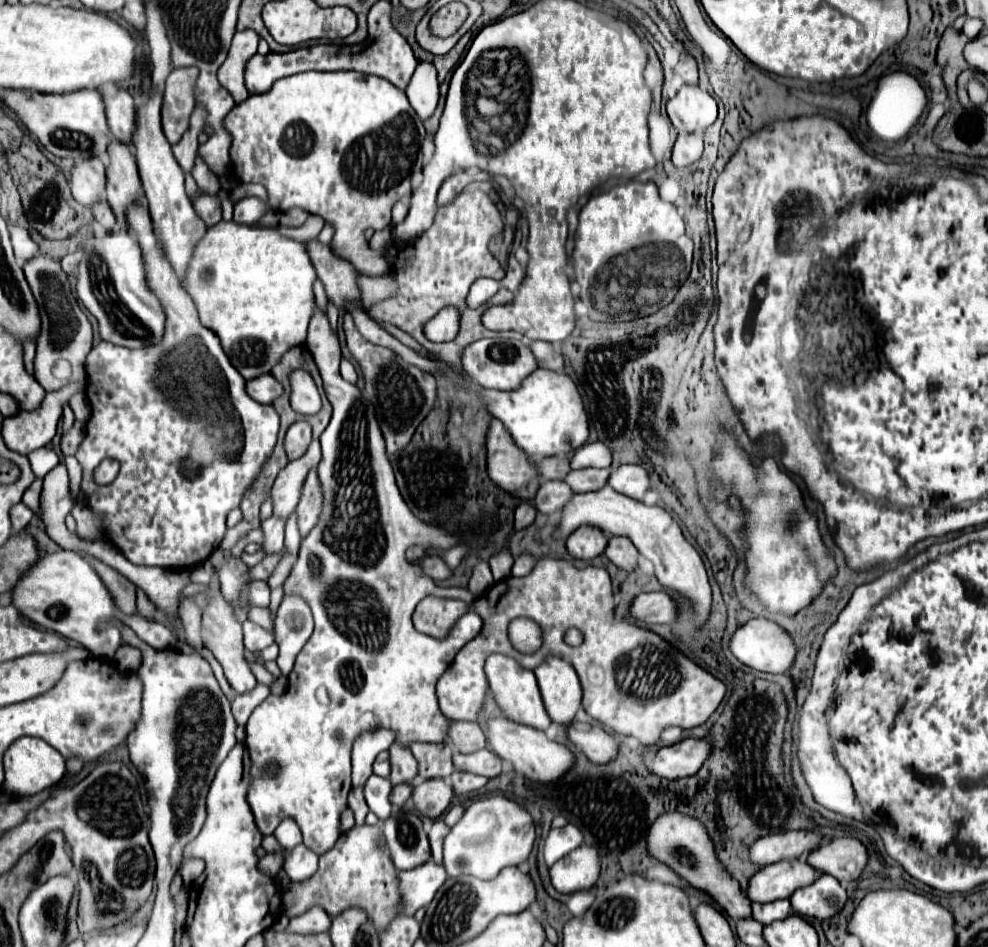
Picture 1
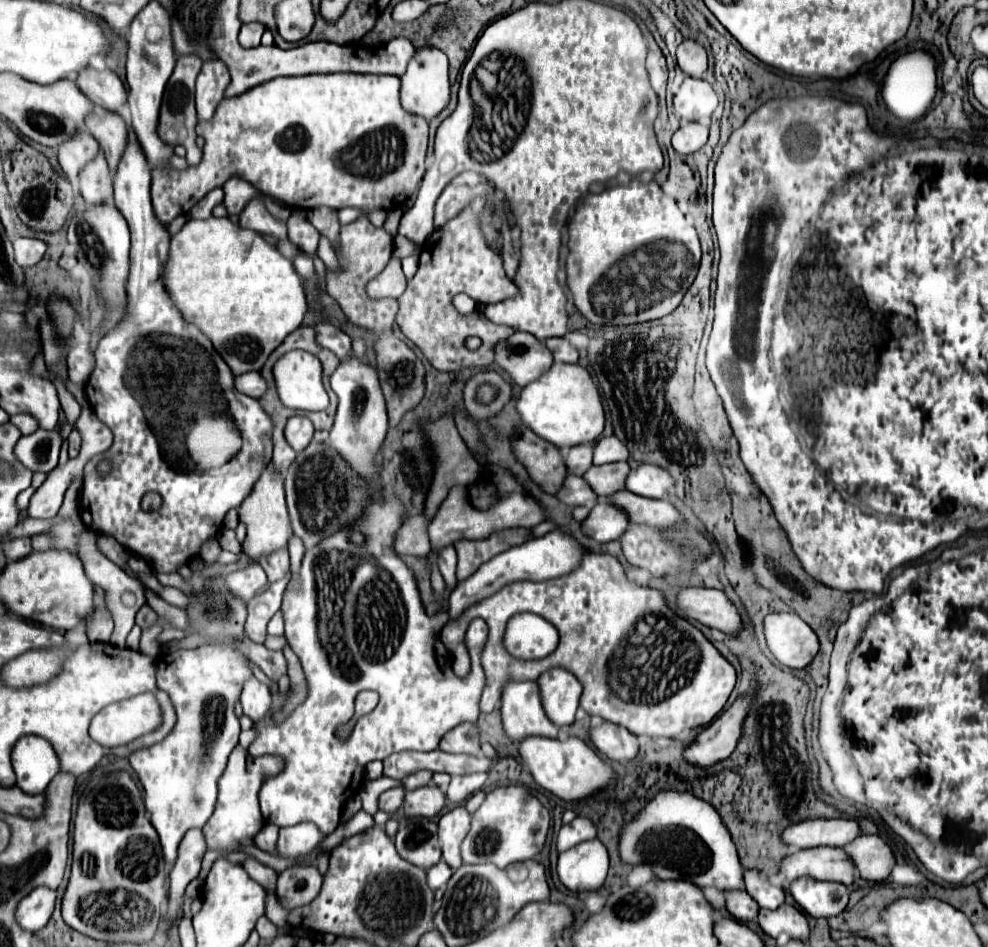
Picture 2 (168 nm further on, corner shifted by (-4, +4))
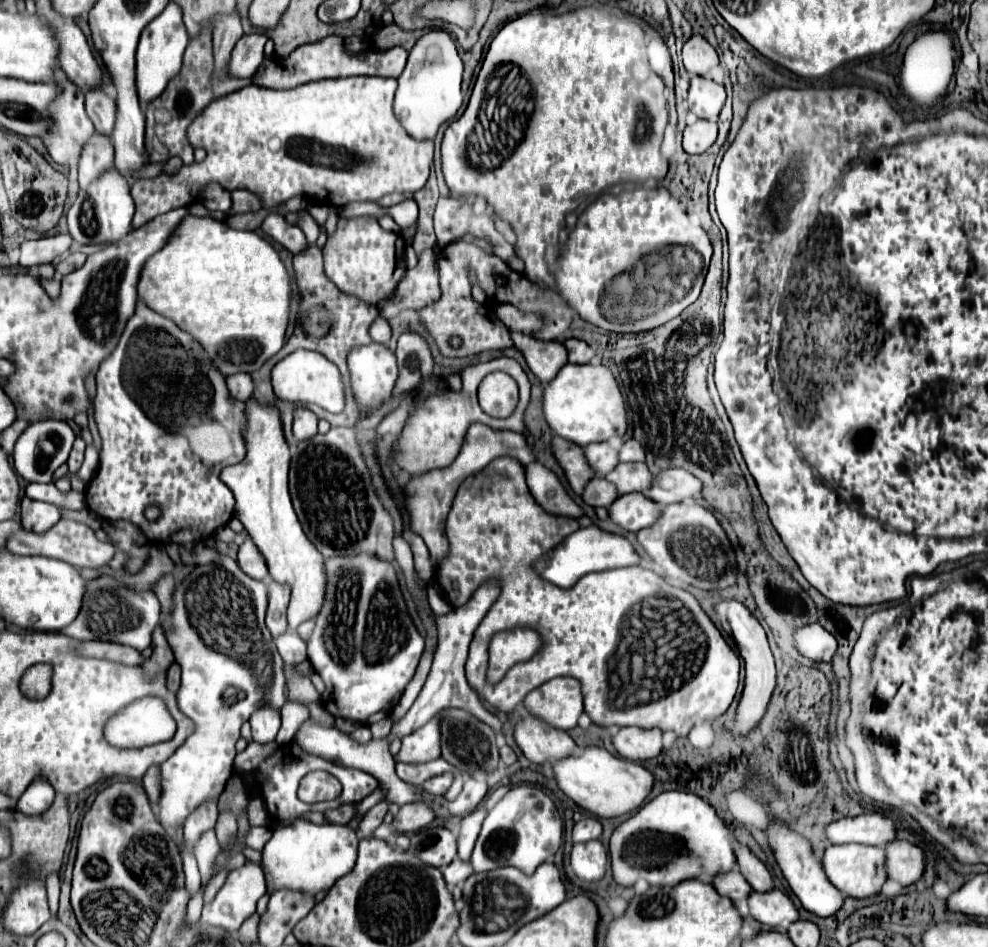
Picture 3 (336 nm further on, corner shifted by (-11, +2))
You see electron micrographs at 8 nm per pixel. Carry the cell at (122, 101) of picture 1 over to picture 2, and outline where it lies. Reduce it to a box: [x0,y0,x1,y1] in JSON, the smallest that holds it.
[77,67,127,111]

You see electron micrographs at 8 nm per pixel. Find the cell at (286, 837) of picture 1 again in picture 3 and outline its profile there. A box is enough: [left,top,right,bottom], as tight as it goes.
[262,819,358,893]

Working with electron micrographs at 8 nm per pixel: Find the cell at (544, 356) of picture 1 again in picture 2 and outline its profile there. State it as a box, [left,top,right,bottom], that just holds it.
[545,337,579,363]

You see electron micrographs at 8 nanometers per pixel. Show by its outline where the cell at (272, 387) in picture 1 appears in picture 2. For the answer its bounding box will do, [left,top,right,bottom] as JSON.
[235,371,267,399]

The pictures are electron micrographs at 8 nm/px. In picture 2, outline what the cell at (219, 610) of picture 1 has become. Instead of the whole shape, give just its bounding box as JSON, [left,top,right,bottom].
[241,679,271,723]

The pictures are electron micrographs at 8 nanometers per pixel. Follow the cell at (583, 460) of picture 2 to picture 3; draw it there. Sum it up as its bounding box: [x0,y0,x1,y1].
[584,441,618,477]

